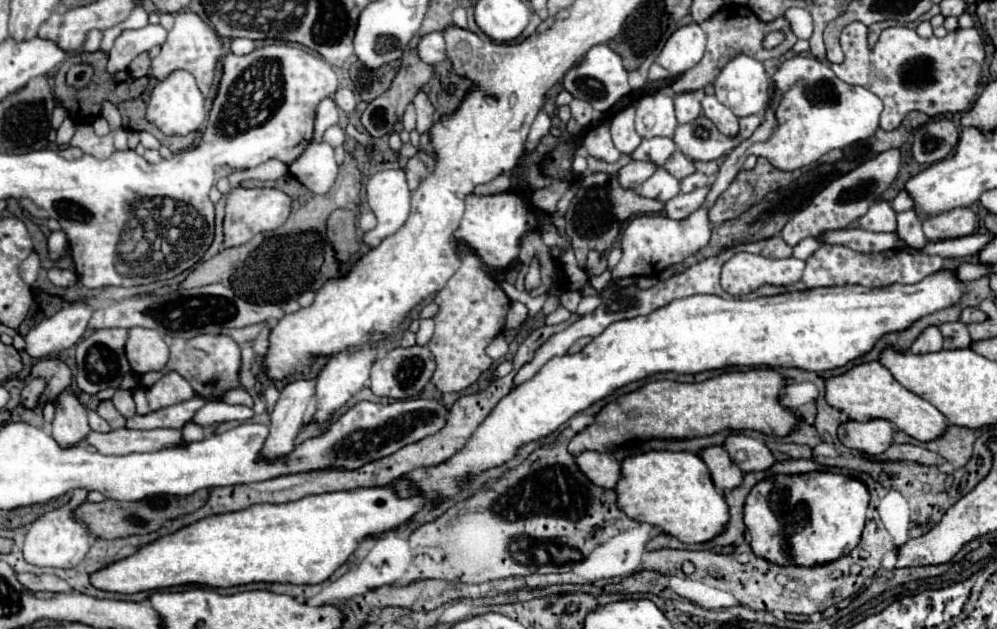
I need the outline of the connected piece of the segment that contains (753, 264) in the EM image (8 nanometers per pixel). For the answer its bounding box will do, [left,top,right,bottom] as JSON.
[722,254,804,296]

